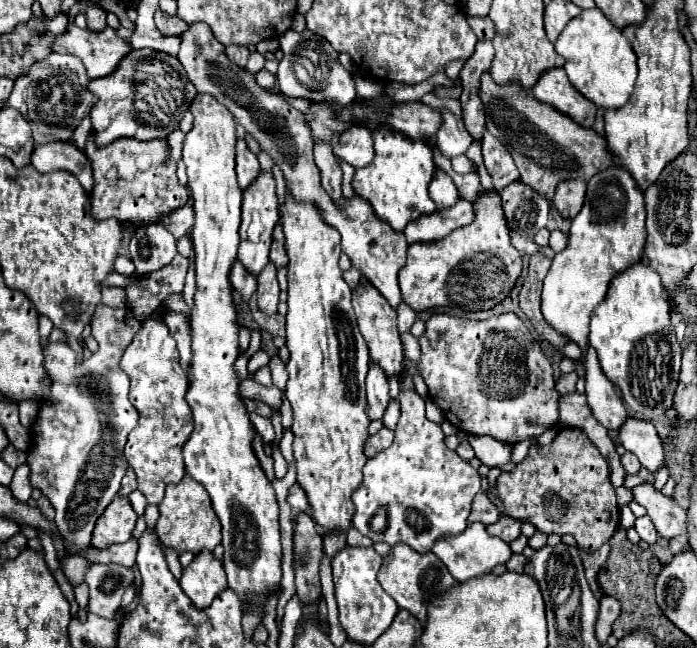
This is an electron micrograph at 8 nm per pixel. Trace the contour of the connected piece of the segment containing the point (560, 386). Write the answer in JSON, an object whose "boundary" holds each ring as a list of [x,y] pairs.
{"boundary":[[[574,371],[566,373],[566,375],[560,375],[558,381],[556,381],[556,391],[560,395],[570,395],[570,393],[576,391],[576,381],[578,381],[578,377],[576,377]]]}

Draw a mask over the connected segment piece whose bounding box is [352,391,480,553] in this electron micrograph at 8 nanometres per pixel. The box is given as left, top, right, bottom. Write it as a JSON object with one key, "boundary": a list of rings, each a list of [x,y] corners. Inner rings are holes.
{"boundary":[[[416,391],[400,393],[398,399],[402,403],[402,415],[396,425],[394,443],[366,463],[364,481],[352,497],[356,505],[352,525],[376,543],[378,541],[386,541],[388,545],[408,543],[418,553],[428,553],[440,537],[456,535],[466,529],[472,499],[480,491],[480,473],[456,451],[450,451],[446,447],[440,425],[426,417],[424,399]]]}

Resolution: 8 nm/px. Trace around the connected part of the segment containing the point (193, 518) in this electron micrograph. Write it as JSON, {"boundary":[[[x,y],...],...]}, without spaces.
{"boundary":[[[184,475],[180,483],[172,483],[166,487],[164,501],[158,505],[158,509],[160,517],[156,521],[156,533],[162,545],[174,549],[178,555],[182,555],[184,551],[190,551],[194,555],[198,555],[202,549],[212,551],[222,541],[222,527],[212,509],[208,491],[190,475]]]}

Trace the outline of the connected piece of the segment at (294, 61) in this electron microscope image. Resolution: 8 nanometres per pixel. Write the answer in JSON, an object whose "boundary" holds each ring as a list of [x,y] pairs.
{"boundary":[[[290,29],[280,37],[280,47],[284,51],[284,59],[280,61],[276,79],[284,95],[304,97],[312,101],[338,101],[342,105],[356,99],[352,75],[340,65],[338,51],[334,51],[334,47],[324,37],[308,29],[302,33]]]}

